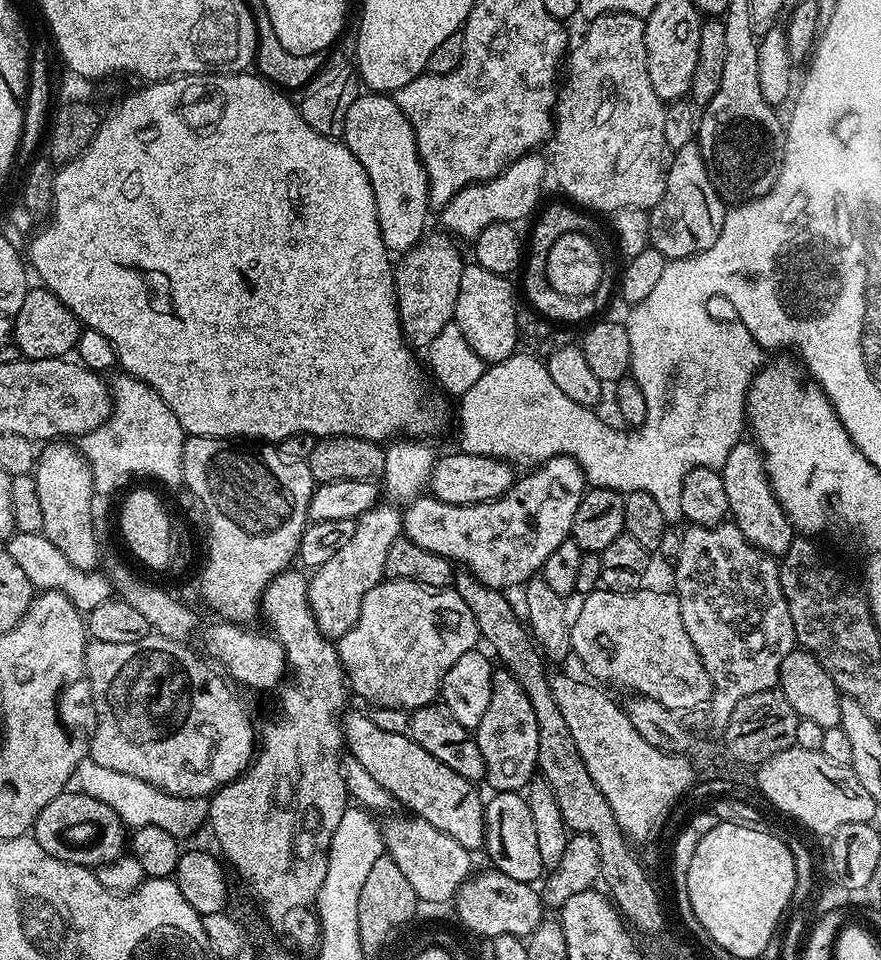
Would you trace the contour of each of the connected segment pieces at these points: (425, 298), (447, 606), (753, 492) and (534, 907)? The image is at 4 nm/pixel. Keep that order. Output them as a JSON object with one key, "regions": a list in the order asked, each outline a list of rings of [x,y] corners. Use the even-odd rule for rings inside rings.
{"regions":[[[[447,234],[440,236],[425,235],[409,252],[399,257],[394,268],[396,277],[396,309],[400,315],[400,329],[404,331],[405,341],[413,349],[424,350],[430,342],[434,342],[435,336],[441,332],[442,326],[453,323],[458,302],[458,286],[462,282],[462,270],[466,263],[465,257],[460,257],[460,252],[455,248],[453,237]]],[[[389,580],[375,584],[362,598],[362,610],[358,622],[344,636],[339,637],[340,661],[349,689],[376,708],[402,708],[415,710],[433,703],[439,697],[442,678],[446,670],[462,658],[462,654],[473,651],[481,639],[474,614],[462,598],[458,598],[455,587],[427,588],[409,580]]],[[[740,442],[730,450],[722,469],[728,516],[736,523],[738,530],[742,530],[742,534],[752,545],[762,549],[773,558],[780,558],[786,550],[790,550],[794,539],[794,529],[774,494],[772,484],[768,481],[763,454],[755,443],[747,443]]],[[[495,870],[477,871],[456,891],[454,905],[456,916],[469,928],[472,936],[495,938],[502,934],[514,934],[521,938],[532,935],[546,916],[541,893],[533,885],[518,882],[518,878],[506,878]]]]}

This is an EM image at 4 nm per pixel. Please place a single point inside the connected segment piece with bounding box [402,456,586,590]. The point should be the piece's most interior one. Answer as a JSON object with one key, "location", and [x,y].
{"location":[505,541]}

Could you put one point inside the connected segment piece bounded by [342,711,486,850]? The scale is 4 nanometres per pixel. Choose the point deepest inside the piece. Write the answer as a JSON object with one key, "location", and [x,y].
{"location":[432,792]}

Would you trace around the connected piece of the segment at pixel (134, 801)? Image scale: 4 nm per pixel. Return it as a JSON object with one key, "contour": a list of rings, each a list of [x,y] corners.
{"contour":[[[90,758],[82,765],[84,784],[82,790],[90,794],[90,798],[98,798],[131,830],[142,826],[162,826],[169,834],[177,838],[185,838],[205,825],[208,819],[208,800],[204,798],[185,798],[183,796],[166,795],[161,788],[150,786],[150,782],[142,782],[142,778],[133,778],[131,774],[118,774],[118,770],[106,770],[106,766],[98,766]]]}

